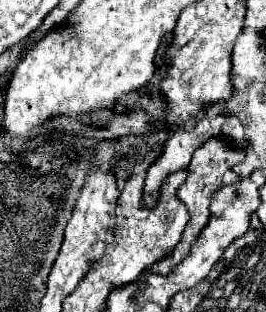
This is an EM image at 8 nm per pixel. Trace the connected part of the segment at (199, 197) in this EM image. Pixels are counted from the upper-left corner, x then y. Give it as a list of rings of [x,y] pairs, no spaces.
[[[212,136],[210,140],[206,140],[206,142],[202,144],[202,148],[198,148],[198,150],[194,152],[192,162],[190,162],[190,166],[188,166],[188,178],[186,178],[186,182],[184,182],[184,184],[178,188],[178,192],[176,192],[176,196],[180,198],[180,202],[184,202],[186,208],[188,208],[188,212],[190,212],[190,222],[188,222],[188,226],[186,226],[186,230],[184,230],[184,234],[182,234],[182,240],[176,244],[176,248],[174,248],[166,258],[158,260],[158,262],[152,264],[148,270],[144,270],[142,276],[148,274],[148,272],[150,272],[150,274],[162,274],[162,276],[166,276],[166,274],[170,274],[170,270],[172,270],[180,260],[184,260],[184,258],[190,254],[192,244],[196,242],[196,238],[200,236],[200,232],[206,228],[206,224],[208,224],[208,220],[210,220],[210,216],[212,216],[212,214],[210,214],[212,196],[214,196],[214,192],[220,190],[224,172],[226,172],[226,170],[232,170],[232,166],[236,166],[236,164],[240,164],[240,162],[244,162],[244,160],[246,160],[246,152],[244,152],[244,150],[234,148],[226,138],[218,138],[218,136]]]

